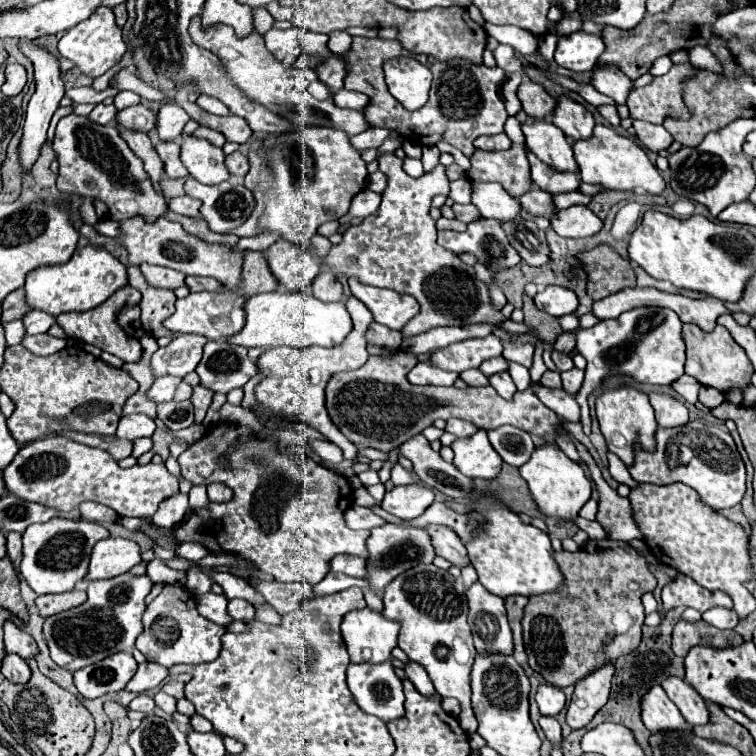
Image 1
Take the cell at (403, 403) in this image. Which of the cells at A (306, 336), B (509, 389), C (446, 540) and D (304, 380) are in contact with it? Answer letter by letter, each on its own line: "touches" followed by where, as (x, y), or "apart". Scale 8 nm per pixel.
A: apart
B: touches (499, 394)
C: apart
D: touches (327, 409)

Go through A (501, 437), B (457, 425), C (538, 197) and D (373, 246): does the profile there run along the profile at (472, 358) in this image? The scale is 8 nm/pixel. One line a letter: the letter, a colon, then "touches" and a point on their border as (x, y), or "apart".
A: apart
B: apart
C: apart
D: touches (500, 342)

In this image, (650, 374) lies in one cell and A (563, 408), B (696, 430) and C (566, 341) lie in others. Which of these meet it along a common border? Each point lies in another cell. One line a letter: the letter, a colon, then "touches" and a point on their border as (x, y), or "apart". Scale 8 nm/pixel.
A: touches (579, 407)
B: apart
C: touches (575, 339)

